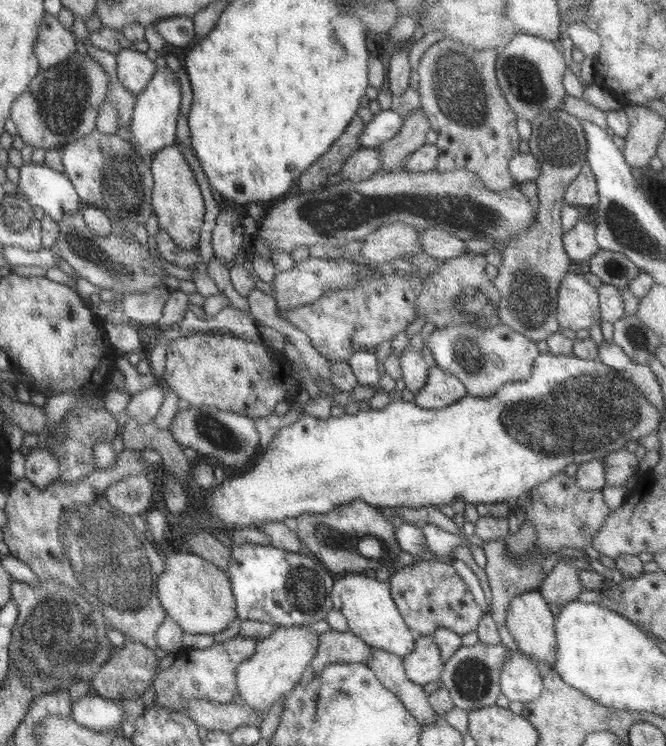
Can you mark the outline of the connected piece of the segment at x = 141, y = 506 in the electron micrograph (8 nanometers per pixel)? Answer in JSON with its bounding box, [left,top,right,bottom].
[107,474,154,517]

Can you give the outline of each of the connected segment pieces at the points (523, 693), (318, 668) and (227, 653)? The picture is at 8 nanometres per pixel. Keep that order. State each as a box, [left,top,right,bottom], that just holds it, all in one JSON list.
[[501,650,543,702],[300,629,373,685],[154,635,257,713]]

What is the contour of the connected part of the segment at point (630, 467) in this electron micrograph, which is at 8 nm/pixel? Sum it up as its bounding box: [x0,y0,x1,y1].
[604,447,640,486]

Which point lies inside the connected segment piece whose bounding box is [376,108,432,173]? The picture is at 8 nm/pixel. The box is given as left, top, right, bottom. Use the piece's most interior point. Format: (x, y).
(412, 135)

